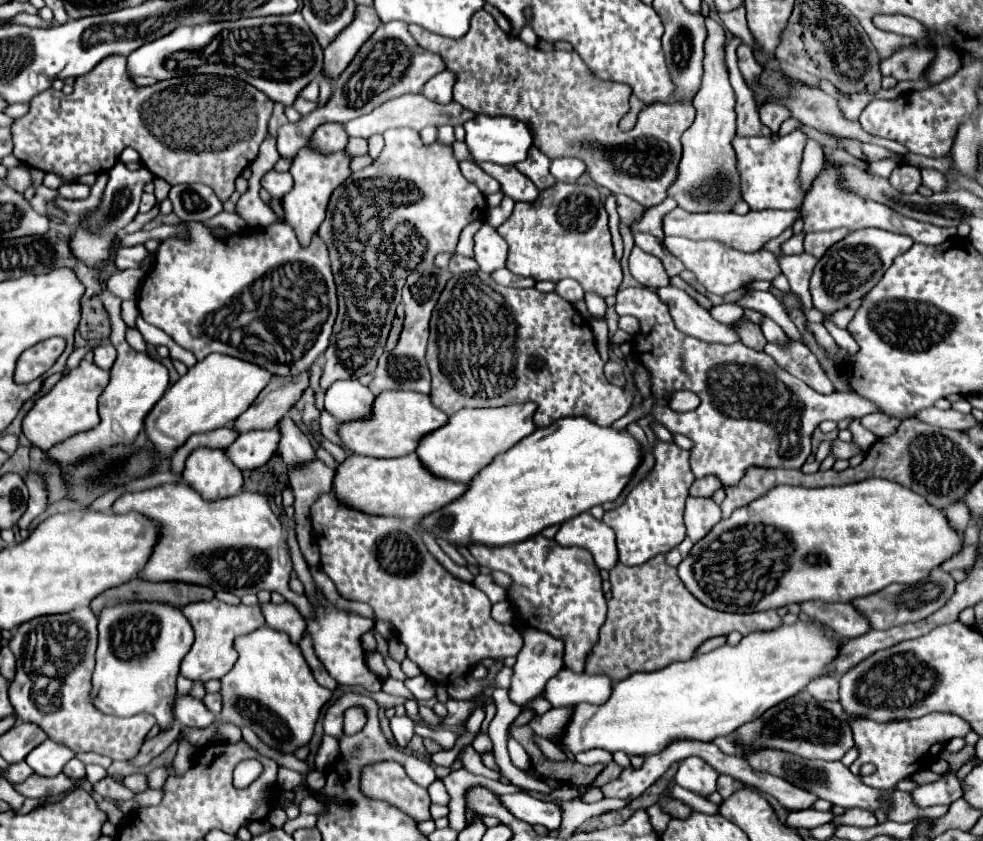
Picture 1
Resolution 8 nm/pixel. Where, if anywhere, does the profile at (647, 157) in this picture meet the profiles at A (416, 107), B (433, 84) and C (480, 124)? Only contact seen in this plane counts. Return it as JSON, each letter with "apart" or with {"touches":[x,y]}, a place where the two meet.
{"A":{"touches":[464,107]},"B":{"touches":[454,81]},"C":{"touches":[511,117]}}

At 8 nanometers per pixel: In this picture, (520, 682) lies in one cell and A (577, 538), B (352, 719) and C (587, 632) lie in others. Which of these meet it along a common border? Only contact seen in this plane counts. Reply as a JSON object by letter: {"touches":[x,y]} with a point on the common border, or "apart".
{"A":"apart","B":"apart","C":{"touches":[551,635]}}

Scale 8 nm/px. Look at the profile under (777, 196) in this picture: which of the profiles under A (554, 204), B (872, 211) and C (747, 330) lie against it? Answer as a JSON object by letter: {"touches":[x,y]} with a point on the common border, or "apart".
{"A":"apart","B":{"touches":[804,198]},"C":"apart"}

